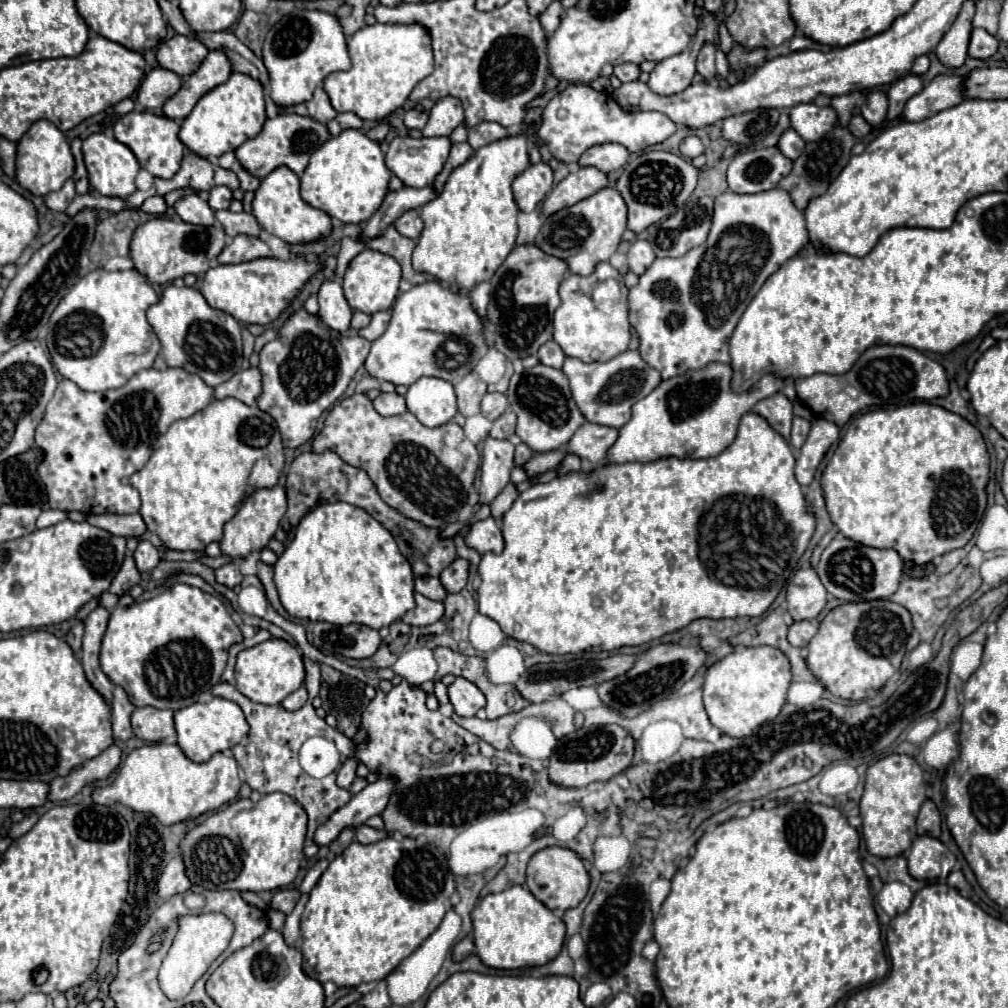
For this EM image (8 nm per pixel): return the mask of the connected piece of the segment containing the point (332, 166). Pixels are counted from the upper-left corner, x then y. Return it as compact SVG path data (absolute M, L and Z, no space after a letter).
M345 129L337 137L327 139L309 159L301 175L301 197L331 217L343 223L363 223L381 205L391 171L385 165L385 155L377 141L369 139L359 129Z

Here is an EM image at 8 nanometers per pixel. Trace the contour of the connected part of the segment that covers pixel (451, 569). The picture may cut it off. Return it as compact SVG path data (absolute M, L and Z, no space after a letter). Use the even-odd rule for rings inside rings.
M457 557L447 569L443 569L441 583L449 593L459 593L467 585L467 573L469 573L469 561Z

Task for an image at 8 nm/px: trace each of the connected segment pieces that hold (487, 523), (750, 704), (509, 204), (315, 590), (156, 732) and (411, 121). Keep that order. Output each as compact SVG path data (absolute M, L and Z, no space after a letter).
M493 517L489 519L483 519L483 521L477 521L473 523L469 535L465 537L467 545L477 549L481 555L493 551L493 553L501 553L503 551L503 535L501 535L501 529L499 525L495 523Z
M735 647L733 653L709 667L703 683L705 711L721 733L743 739L763 723L773 721L787 699L791 669L787 657L775 647Z
M511 135L507 139L501 139L499 143L481 147L479 151L473 153L473 157L467 163L453 169L443 191L433 201L425 203L419 209L425 227L413 249L413 269L419 273L433 275L441 283L457 283L459 289L467 291L471 291L481 281L489 281L515 245L519 209L511 193L511 183L527 167L529 167L527 139L523 135Z
M323 503L307 513L273 569L279 599L287 613L297 619L327 621L335 625L359 623L371 629L381 629L399 621L409 609L415 607L415 599L411 595L411 565L399 553L393 535L379 521L367 515L367 511L349 503Z
M155 707L135 709L131 715L131 723L133 723L135 735L147 743L175 739L175 725L173 725L171 709L155 709Z
M411 109L411 111L405 113L405 119L403 121L405 121L405 127L407 129L423 129L425 123L427 123L427 119L429 119L429 115L425 111Z

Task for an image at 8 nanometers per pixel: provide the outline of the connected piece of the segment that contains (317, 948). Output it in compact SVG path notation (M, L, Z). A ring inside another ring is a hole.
M387 837L387 839L381 839L377 843L371 843L371 845L363 845L359 841L353 841L341 855L337 855L329 867L325 869L325 873L319 877L317 885L313 887L313 891L309 893L309 901L305 905L305 911L301 915L301 937L303 937L303 943L301 943L301 951L303 951L303 971L321 981L321 983L335 983L337 987L359 987L361 983L369 983L369 981L381 981L385 979L403 959L407 959L443 921L445 913L451 909L451 893L455 891L455 877L447 865L447 857L431 843L423 843L419 839L411 839L411 837L405 837L403 841L397 841L393 837Z

